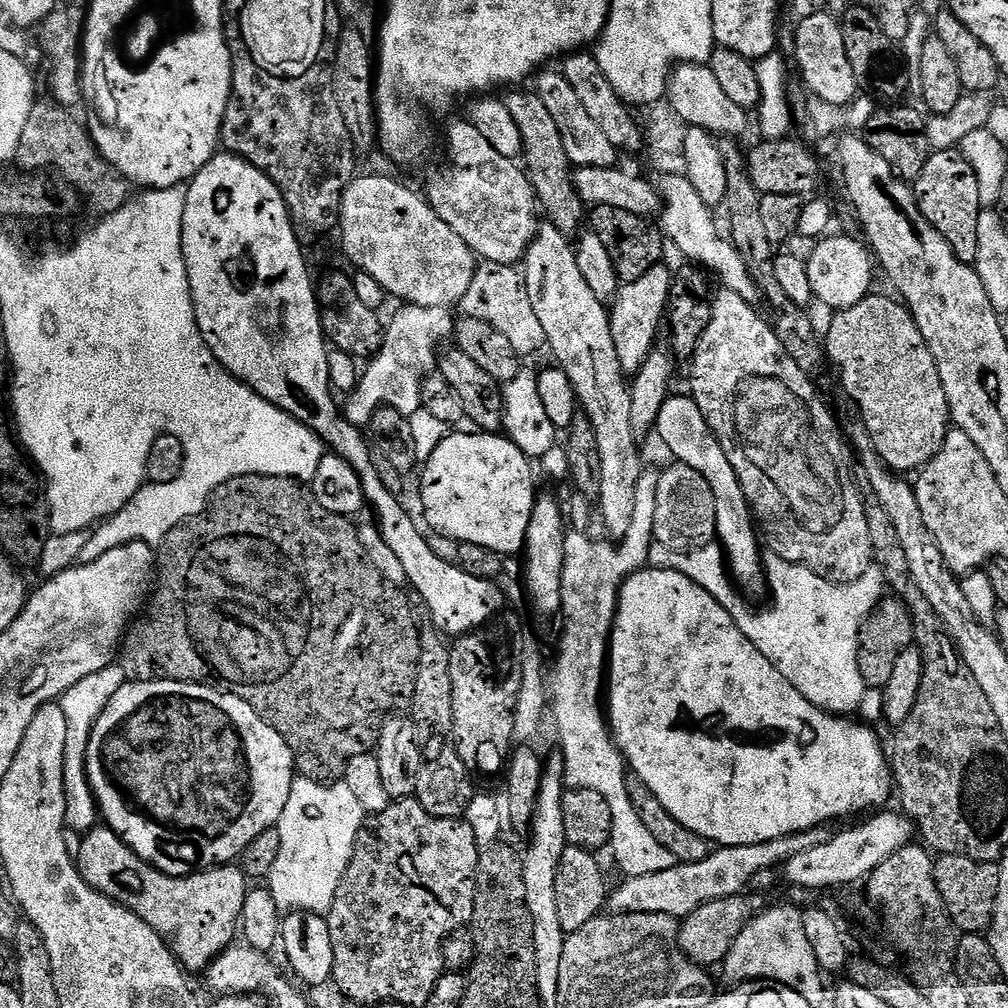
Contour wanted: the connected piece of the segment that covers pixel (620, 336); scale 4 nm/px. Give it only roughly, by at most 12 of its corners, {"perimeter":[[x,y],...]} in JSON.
{"perimeter":[[673,269],[629,280],[610,304],[618,362],[635,374],[657,347]]}

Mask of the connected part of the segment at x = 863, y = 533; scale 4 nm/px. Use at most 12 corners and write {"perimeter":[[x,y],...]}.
{"perimeter":[[715,293],[691,398],[771,555],[874,564],[813,377]]}

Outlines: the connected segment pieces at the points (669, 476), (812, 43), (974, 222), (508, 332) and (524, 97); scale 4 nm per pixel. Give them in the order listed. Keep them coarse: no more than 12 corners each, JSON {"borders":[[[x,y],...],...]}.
{"borders":[[[698,470],[661,471],[655,543],[692,552],[717,539],[714,490]],[[827,11],[795,25],[794,61],[822,104],[858,95],[841,21]],[[956,148],[914,182],[930,226],[963,264],[978,254],[978,178]],[[480,262],[459,311],[521,358],[545,347],[526,278]],[[503,97],[522,134],[523,167],[562,235],[581,231],[586,205],[546,102]]]}

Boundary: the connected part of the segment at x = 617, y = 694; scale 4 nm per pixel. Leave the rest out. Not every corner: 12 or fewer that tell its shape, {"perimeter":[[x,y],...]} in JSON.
{"perimeter":[[625,580],[606,716],[709,845],[879,809],[814,706],[702,586]]}

